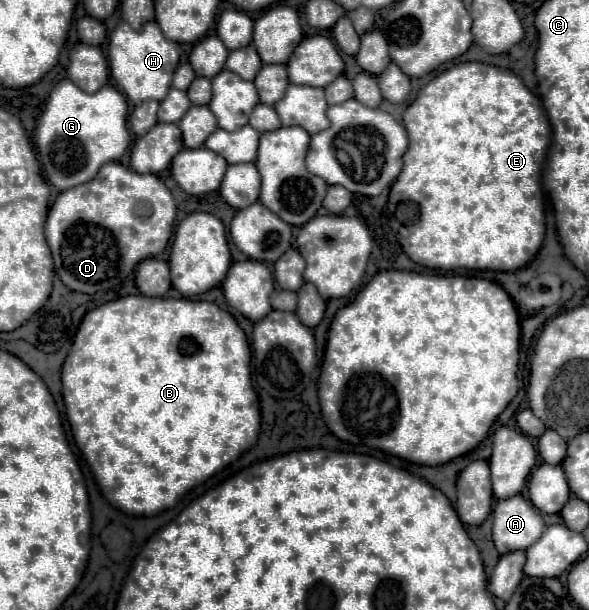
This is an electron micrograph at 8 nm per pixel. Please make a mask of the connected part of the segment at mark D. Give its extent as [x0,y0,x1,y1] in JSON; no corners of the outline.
[46,162,176,294]

